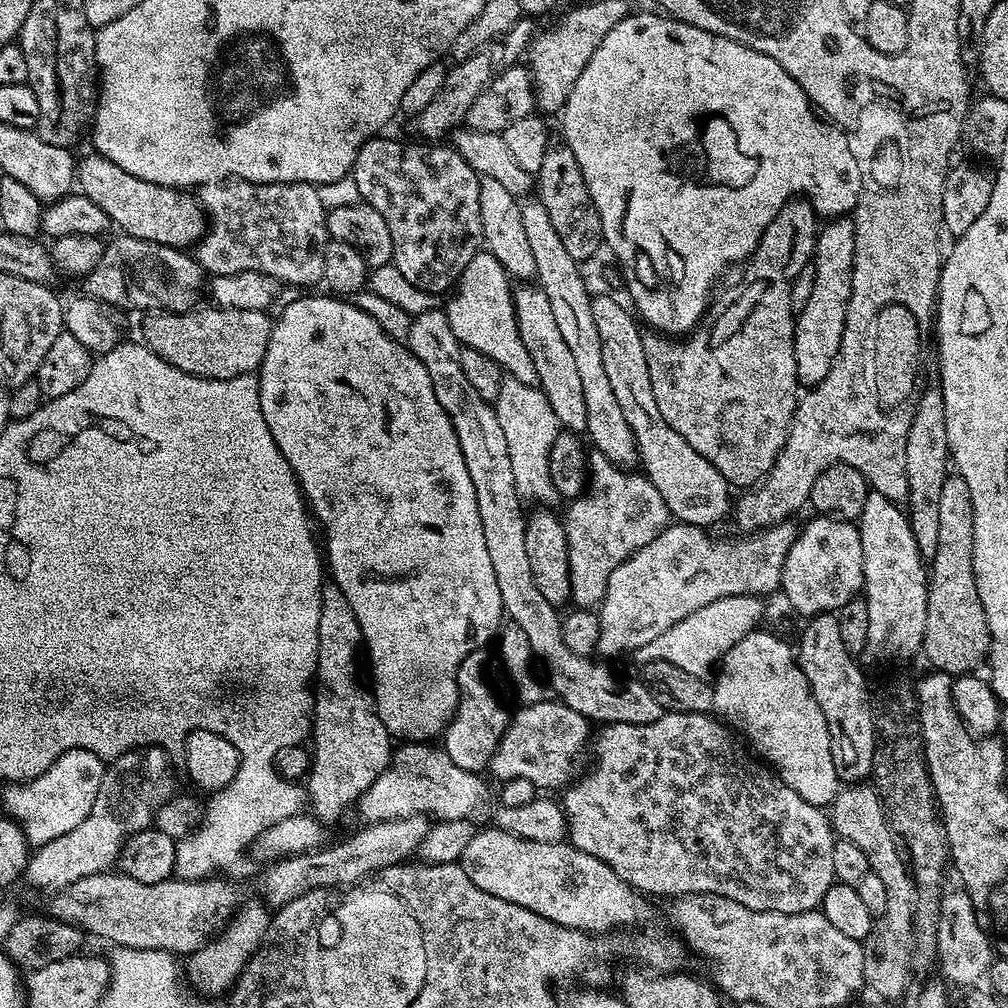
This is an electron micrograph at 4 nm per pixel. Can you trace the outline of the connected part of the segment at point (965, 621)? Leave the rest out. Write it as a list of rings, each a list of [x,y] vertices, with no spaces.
[[[956,572],[956,580],[948,580],[948,584],[928,584],[928,587],[932,590],[932,612],[926,610],[922,656],[932,663],[935,671],[971,673],[990,652],[988,623],[980,605],[974,574],[960,576],[960,572]]]

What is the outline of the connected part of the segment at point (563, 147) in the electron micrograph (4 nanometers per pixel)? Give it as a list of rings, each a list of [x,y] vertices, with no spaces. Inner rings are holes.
[[[549,142],[546,155],[542,157],[542,170],[534,173],[534,188],[539,202],[546,208],[551,225],[558,234],[567,253],[579,262],[585,262],[604,244],[602,218],[594,206],[594,198],[582,178],[582,166],[574,158],[574,150],[563,142]]]

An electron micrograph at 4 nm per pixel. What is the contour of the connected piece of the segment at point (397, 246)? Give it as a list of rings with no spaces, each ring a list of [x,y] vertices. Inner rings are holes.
[[[380,139],[367,140],[352,164],[350,174],[354,182],[358,182],[361,201],[382,214],[390,230],[392,263],[402,278],[406,278],[408,288],[425,294],[447,293],[482,244],[482,214],[478,210],[480,176],[452,146],[443,148],[444,144],[440,142],[399,144],[396,140]]]

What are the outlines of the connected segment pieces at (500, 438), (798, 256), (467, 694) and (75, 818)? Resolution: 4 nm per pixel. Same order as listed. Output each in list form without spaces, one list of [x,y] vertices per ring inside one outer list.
[[[427,308],[420,310],[425,312],[417,311],[413,315],[406,346],[419,358],[422,366],[426,366],[427,376],[434,386],[434,396],[454,426],[466,470],[473,483],[482,534],[486,537],[486,551],[494,565],[494,578],[498,581],[498,594],[502,594],[507,619],[517,624],[522,634],[526,634],[533,657],[541,665],[544,663],[552,668],[550,683],[553,693],[563,704],[570,706],[570,710],[578,710],[590,722],[600,720],[601,725],[654,722],[662,715],[662,710],[658,706],[658,698],[650,694],[643,679],[631,680],[628,676],[619,676],[614,669],[599,664],[604,663],[599,659],[579,656],[570,650],[570,646],[566,646],[558,627],[562,620],[561,613],[556,613],[559,612],[557,605],[546,602],[546,598],[538,594],[534,574],[530,574],[524,526],[526,508],[516,493],[510,450],[506,447],[506,437],[502,434],[496,409],[488,400],[480,398],[474,386],[467,381],[460,361],[462,345],[456,339],[454,330],[450,330],[447,311]]]
[[[807,198],[789,200],[787,204],[782,206],[782,210],[778,210],[778,214],[774,214],[770,226],[766,226],[758,246],[752,251],[750,257],[752,280],[744,280],[741,284],[734,285],[716,305],[713,303],[705,311],[704,319],[696,325],[691,334],[685,335],[683,338],[669,338],[655,330],[648,330],[642,335],[642,350],[646,350],[646,366],[650,366],[650,390],[654,390],[654,402],[658,402],[658,414],[662,414],[662,418],[666,418],[668,425],[674,430],[678,430],[678,434],[682,434],[682,438],[686,438],[686,442],[690,442],[690,446],[694,446],[694,450],[698,450],[698,454],[702,454],[702,458],[706,458],[706,462],[715,466],[724,475],[724,479],[728,481],[729,485],[736,487],[737,484],[737,489],[740,490],[747,490],[753,484],[758,484],[763,480],[764,475],[774,466],[774,462],[788,437],[788,427],[792,424],[792,415],[798,399],[798,391],[796,392],[798,381],[796,363],[794,362],[796,321],[790,302],[790,290],[792,289],[792,280],[798,278],[802,266],[806,266],[813,259],[817,235],[818,217],[812,204]]]
[[[483,651],[471,652],[465,660],[460,663],[460,668],[456,672],[456,687],[460,705],[455,705],[450,719],[442,733],[442,747],[446,754],[450,754],[450,759],[457,766],[462,766],[462,770],[483,773],[492,763],[492,755],[503,738],[504,732],[510,723],[509,713],[504,713],[502,705],[496,701],[494,693],[488,689],[488,684],[484,680],[479,680],[480,667],[484,664]]]
[[[70,750],[62,754],[50,766],[48,772],[43,772],[38,778],[25,780],[23,782],[12,782],[7,785],[4,792],[4,808],[9,817],[18,825],[21,832],[24,833],[25,840],[29,845],[39,846],[49,844],[54,838],[62,838],[62,834],[70,834],[90,814],[90,806],[94,806],[94,798],[98,798],[98,786],[102,786],[102,774],[106,767],[105,761],[99,760],[90,750]]]

